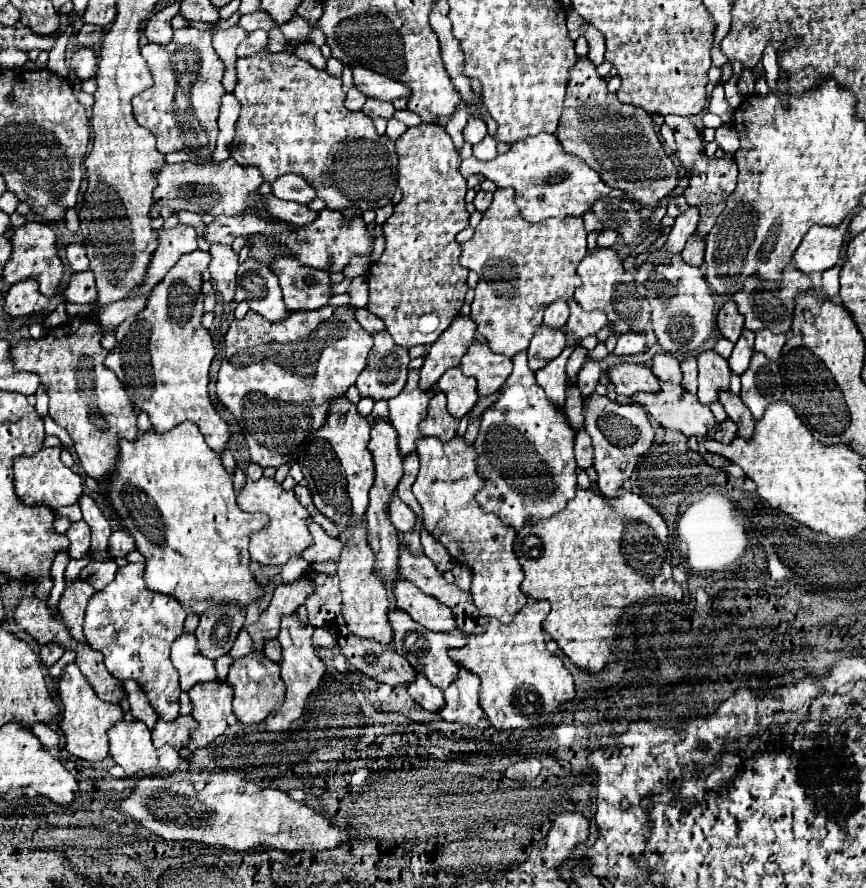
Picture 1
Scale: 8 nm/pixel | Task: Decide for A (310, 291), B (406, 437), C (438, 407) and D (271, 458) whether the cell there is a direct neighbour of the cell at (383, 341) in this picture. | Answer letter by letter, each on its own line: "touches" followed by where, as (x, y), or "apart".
A: apart
B: touches (402, 388)
C: apart
D: touches (366, 358)

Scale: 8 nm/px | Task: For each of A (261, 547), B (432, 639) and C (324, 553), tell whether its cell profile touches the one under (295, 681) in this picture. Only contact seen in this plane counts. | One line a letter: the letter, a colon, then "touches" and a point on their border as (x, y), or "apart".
A: apart
B: apart
C: apart

